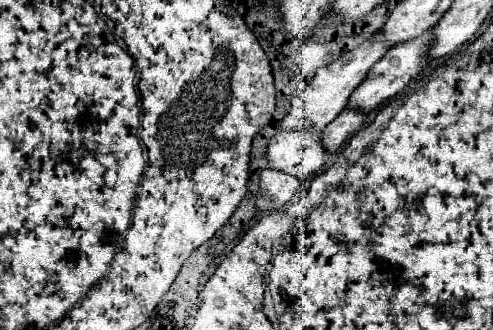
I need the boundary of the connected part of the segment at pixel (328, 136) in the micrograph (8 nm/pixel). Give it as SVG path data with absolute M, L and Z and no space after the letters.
M344 109L322 133L322 145L326 153L328 155L338 153L348 143L348 139L364 125L364 121L366 121L364 113L352 113Z

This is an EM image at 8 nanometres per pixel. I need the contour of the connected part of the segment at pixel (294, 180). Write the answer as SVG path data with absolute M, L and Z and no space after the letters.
M272 169L260 171L260 191L256 195L258 211L276 211L284 207L300 187L298 177L288 177Z

